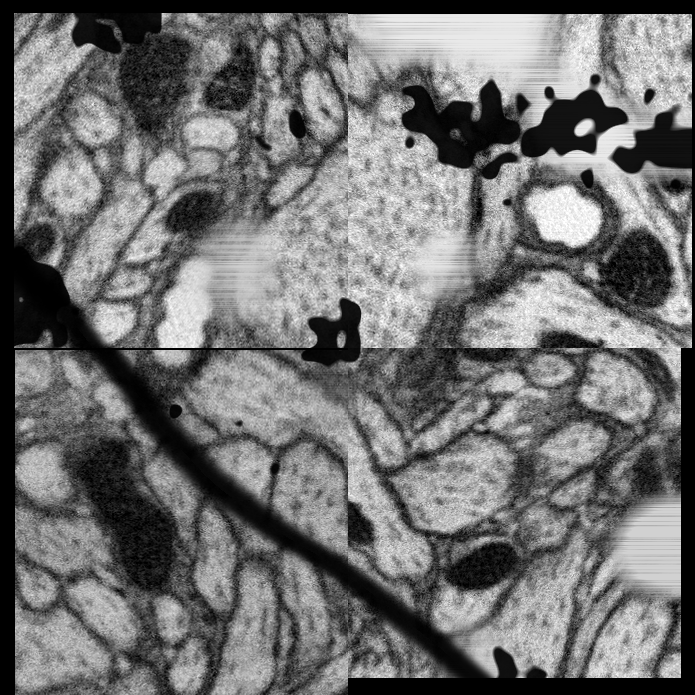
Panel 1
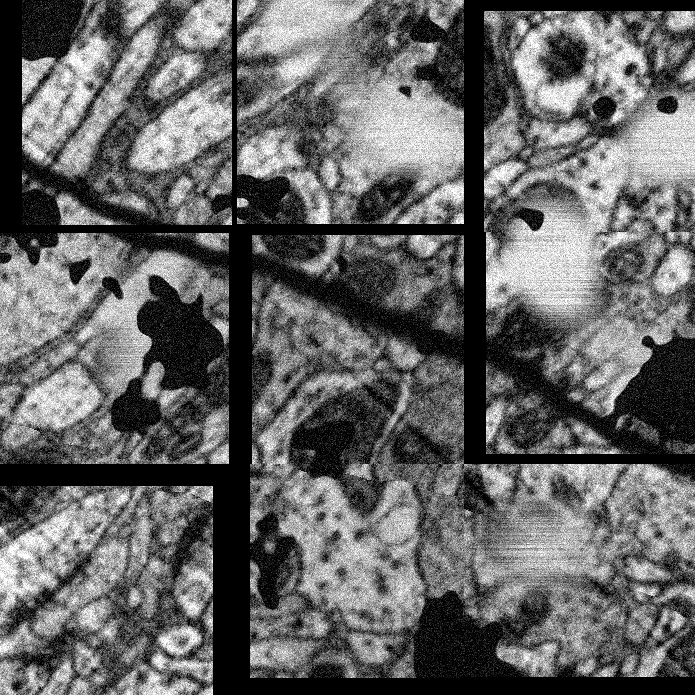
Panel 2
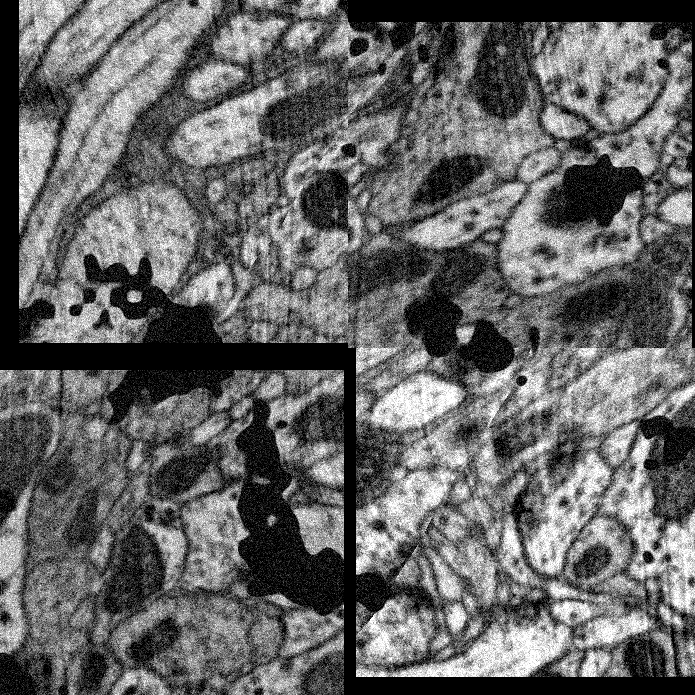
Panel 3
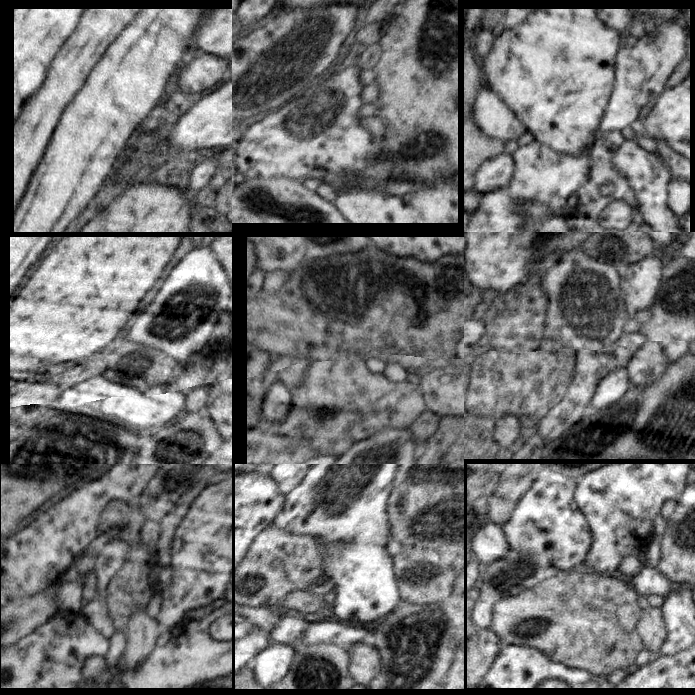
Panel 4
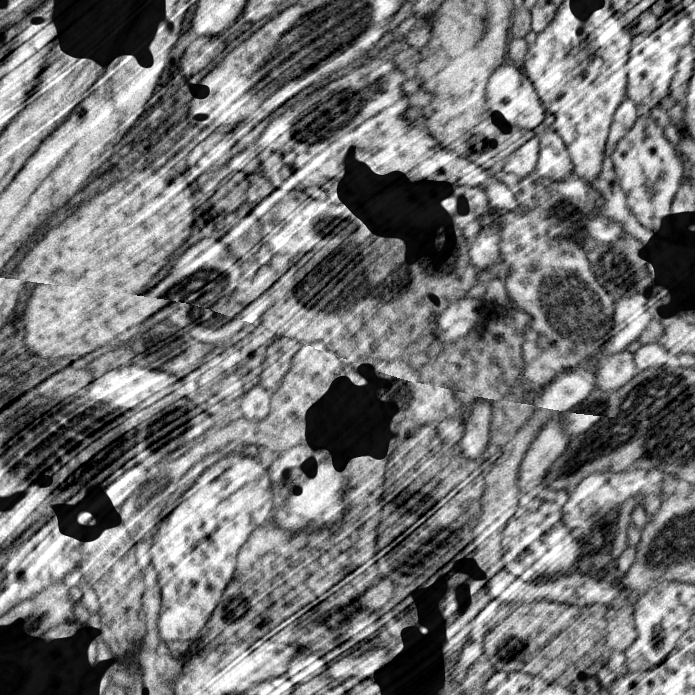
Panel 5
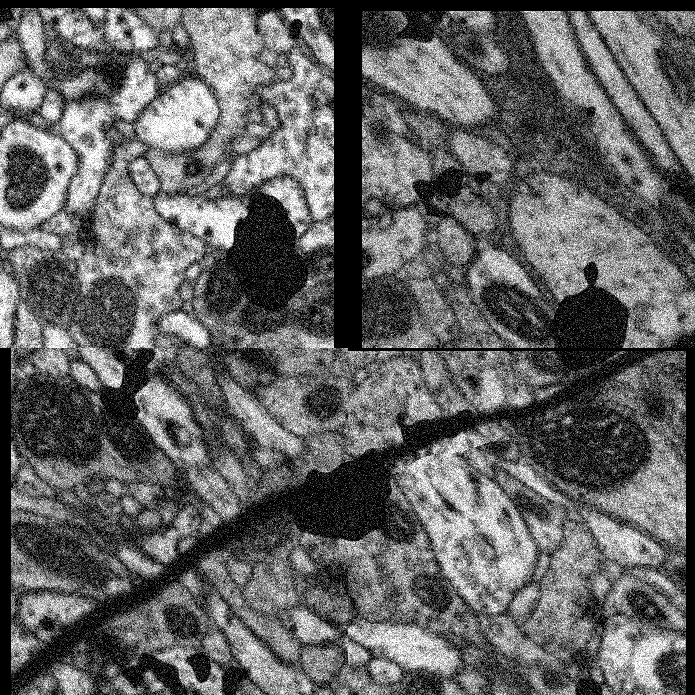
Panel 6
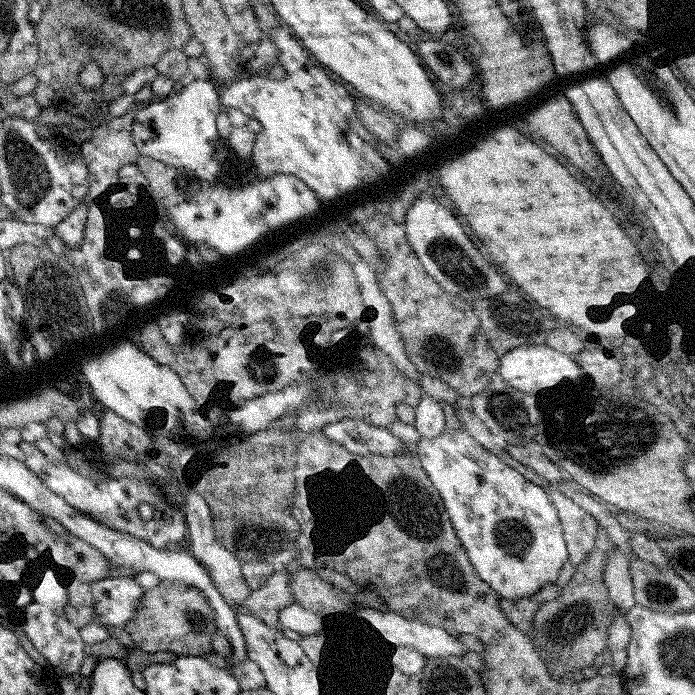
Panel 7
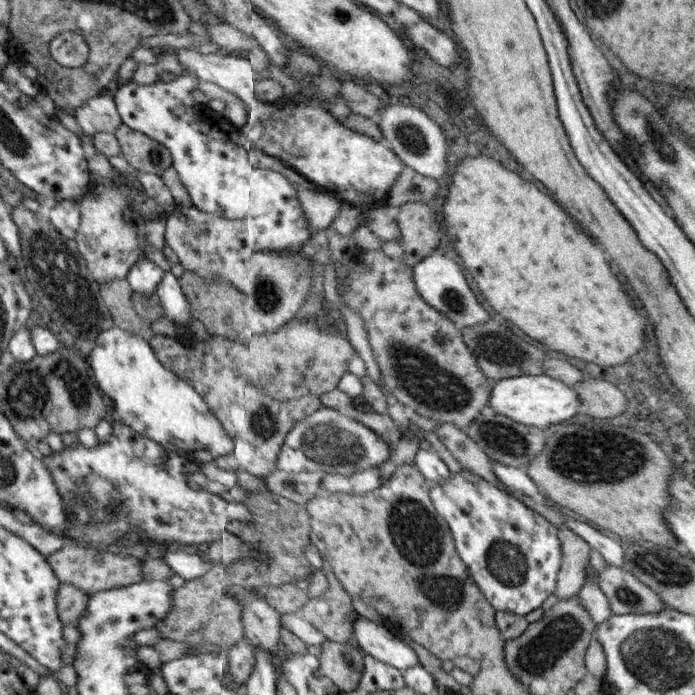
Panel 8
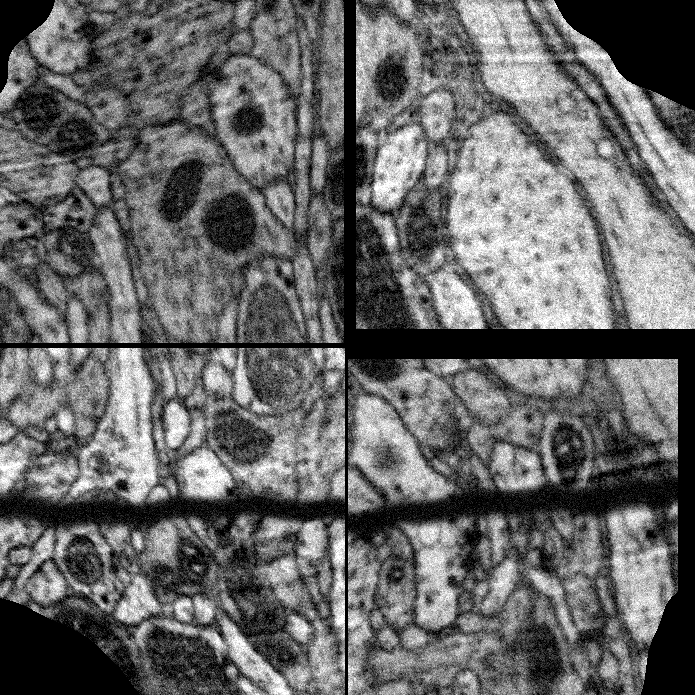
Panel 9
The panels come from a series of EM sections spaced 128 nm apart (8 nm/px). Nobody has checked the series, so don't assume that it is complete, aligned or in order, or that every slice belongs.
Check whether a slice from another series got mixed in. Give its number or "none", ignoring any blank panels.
1

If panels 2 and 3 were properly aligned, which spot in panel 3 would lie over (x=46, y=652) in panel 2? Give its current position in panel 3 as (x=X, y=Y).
(x=418, y=599)

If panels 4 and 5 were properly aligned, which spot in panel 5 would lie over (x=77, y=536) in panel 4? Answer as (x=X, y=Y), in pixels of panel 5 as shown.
(x=72, y=547)

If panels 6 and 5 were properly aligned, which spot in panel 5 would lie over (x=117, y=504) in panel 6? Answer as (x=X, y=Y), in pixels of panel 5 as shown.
(x=639, y=486)

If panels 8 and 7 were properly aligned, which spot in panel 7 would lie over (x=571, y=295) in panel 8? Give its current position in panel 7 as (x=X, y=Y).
(x=568, y=257)

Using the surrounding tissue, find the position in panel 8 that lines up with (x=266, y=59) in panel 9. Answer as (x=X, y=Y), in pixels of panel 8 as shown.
(x=554, y=569)

